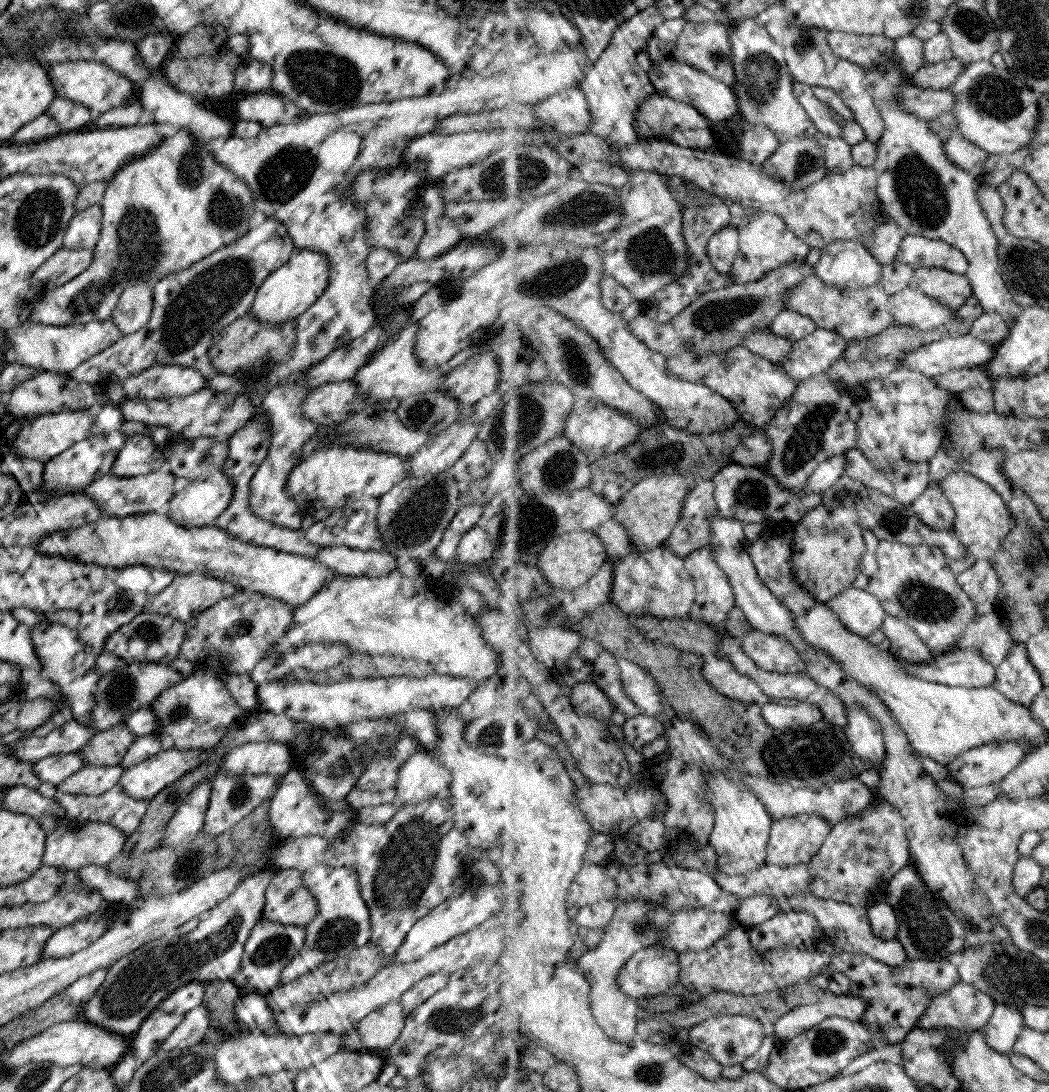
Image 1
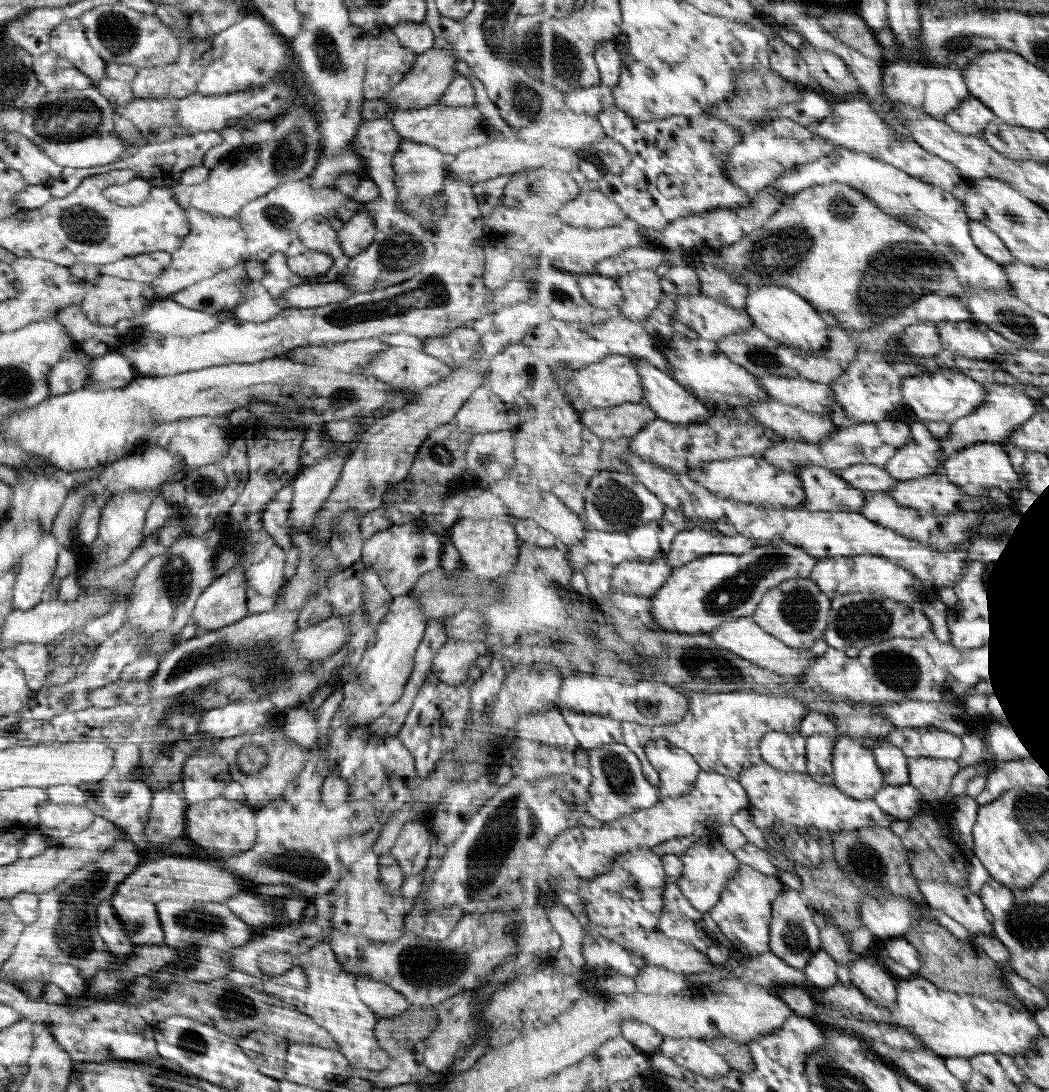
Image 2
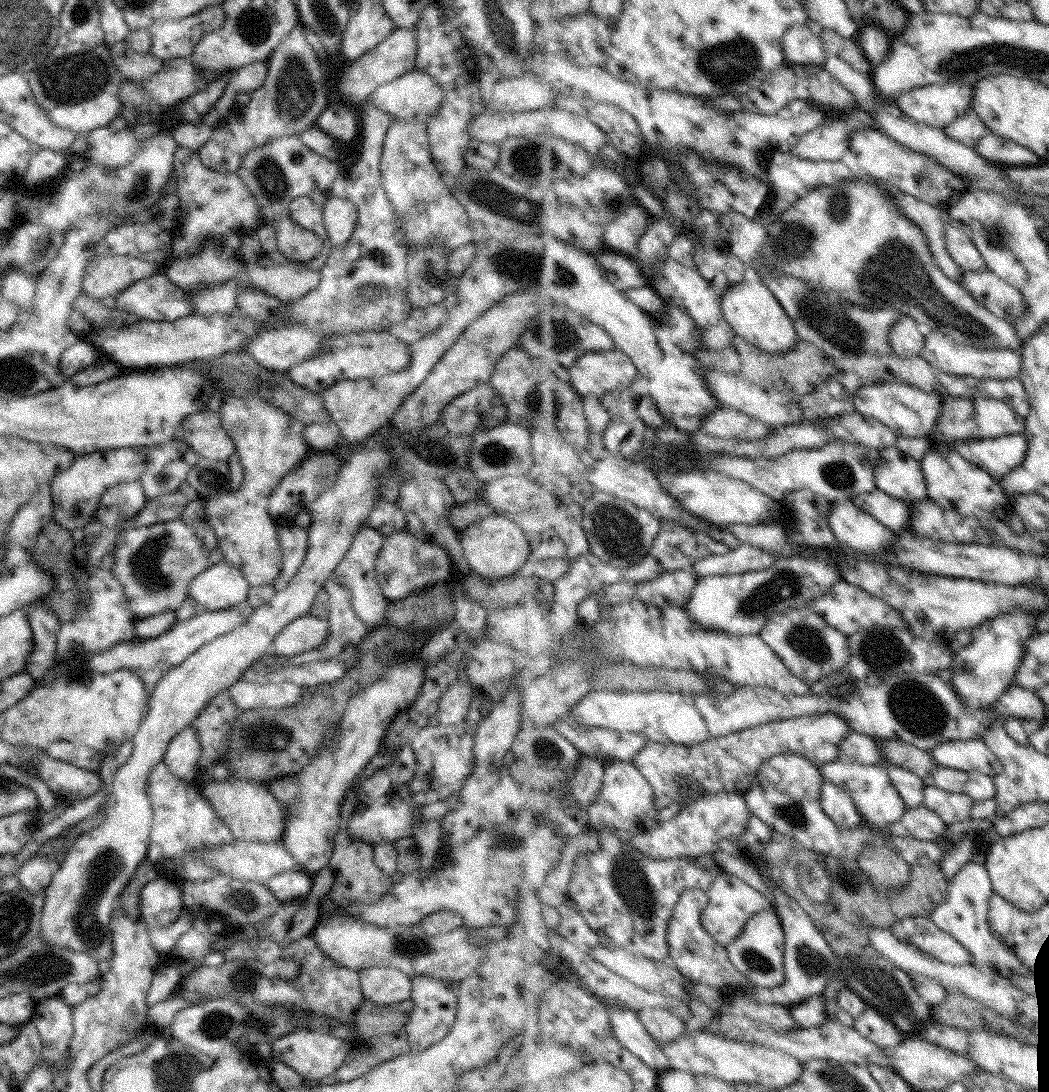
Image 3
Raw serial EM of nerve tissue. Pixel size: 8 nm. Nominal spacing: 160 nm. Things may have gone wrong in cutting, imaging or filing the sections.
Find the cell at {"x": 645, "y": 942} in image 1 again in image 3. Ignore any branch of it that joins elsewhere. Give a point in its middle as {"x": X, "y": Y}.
{"x": 434, "y": 1002}

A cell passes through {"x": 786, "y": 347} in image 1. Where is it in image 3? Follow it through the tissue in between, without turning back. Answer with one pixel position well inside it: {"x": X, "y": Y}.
{"x": 374, "y": 254}

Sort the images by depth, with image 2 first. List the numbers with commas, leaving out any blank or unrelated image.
2, 3, 1

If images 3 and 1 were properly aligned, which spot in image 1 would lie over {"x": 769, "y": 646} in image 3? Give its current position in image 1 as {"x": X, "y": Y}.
{"x": 269, "y": 630}

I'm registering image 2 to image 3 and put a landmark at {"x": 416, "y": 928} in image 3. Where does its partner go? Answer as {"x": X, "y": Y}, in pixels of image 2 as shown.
{"x": 423, "y": 940}

